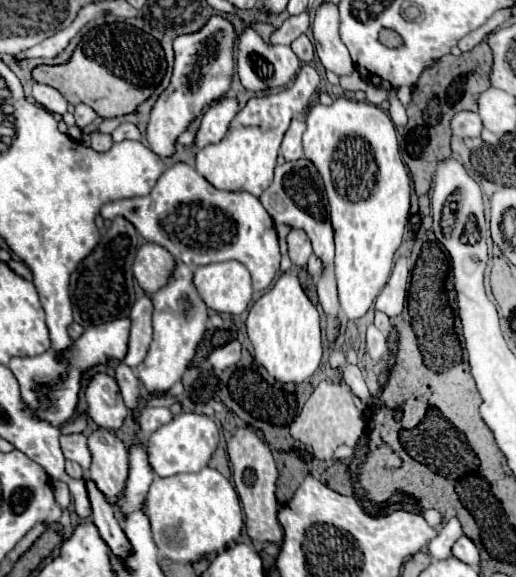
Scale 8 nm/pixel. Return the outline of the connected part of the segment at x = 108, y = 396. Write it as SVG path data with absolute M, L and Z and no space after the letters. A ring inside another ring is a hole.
M103 372L91 376L85 388L85 396L89 404L89 416L95 420L97 426L113 432L121 428L129 410L123 404L119 386L113 376L107 376Z

